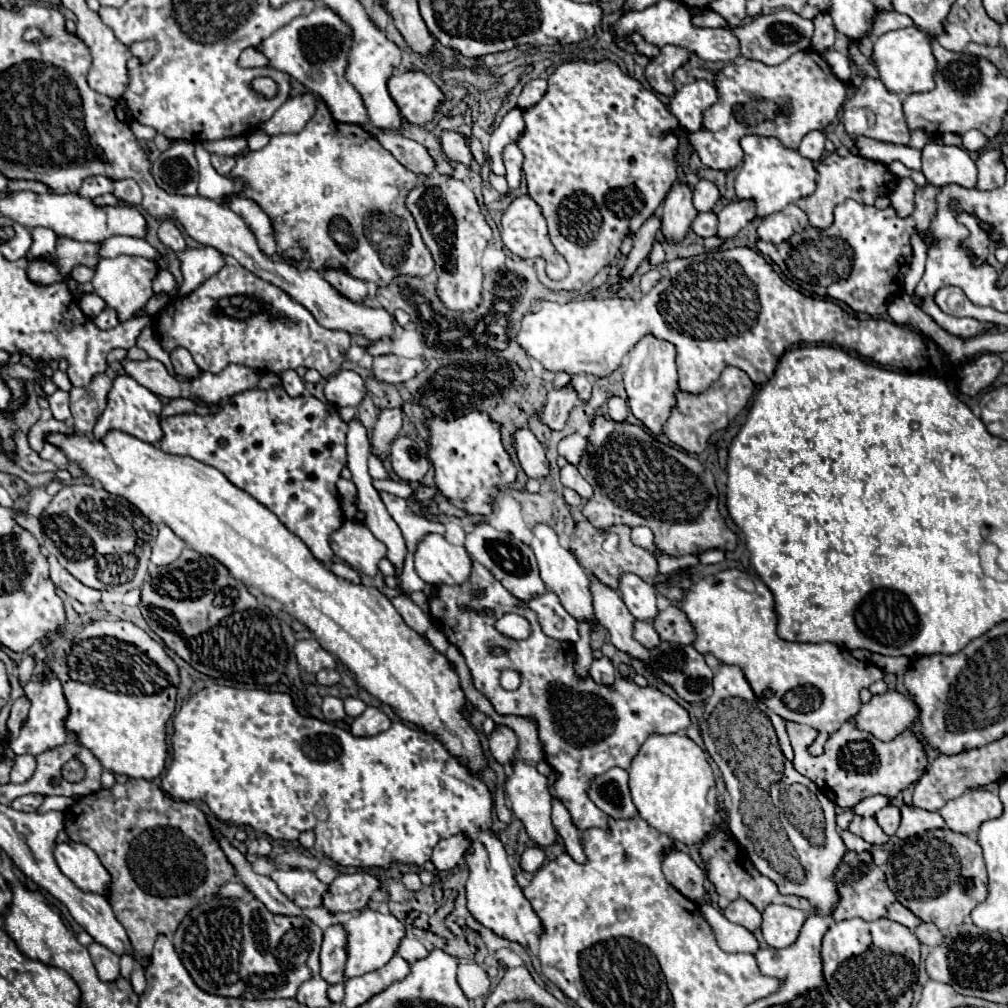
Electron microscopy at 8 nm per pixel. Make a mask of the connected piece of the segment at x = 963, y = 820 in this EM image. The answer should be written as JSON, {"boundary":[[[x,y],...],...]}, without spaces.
{"boundary":[[[989,788],[967,790],[941,808],[941,816],[947,822],[947,828],[959,834],[975,834],[983,822],[999,818],[1001,814],[1003,804],[997,792]]]}

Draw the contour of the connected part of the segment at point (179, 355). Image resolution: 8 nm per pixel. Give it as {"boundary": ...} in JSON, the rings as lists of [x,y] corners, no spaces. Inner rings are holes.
{"boundary":[[[175,348],[169,356],[171,356],[171,362],[173,362],[175,374],[185,376],[185,378],[189,378],[189,380],[193,380],[193,378],[197,378],[197,374],[201,374],[201,370],[197,368],[197,364],[195,364],[193,356],[189,354],[189,350],[185,350],[185,348]]]}

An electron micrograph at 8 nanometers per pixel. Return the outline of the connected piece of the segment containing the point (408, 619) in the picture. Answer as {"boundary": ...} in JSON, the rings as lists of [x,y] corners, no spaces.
{"boundary":[[[397,596],[397,598],[393,598],[391,602],[393,602],[395,610],[401,614],[401,618],[405,620],[405,624],[407,624],[409,628],[413,628],[419,636],[425,636],[425,632],[427,632],[427,628],[431,626],[431,622],[429,622],[429,618],[423,614],[423,610],[421,610],[419,606],[415,606],[407,596]]]}

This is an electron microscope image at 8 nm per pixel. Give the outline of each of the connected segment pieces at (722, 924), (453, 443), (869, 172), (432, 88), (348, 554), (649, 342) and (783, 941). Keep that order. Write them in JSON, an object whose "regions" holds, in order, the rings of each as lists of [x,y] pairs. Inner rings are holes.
{"regions":[[[[711,904],[701,906],[701,912],[705,916],[705,920],[709,922],[709,926],[715,932],[715,938],[719,942],[719,947],[725,952],[749,952],[755,954],[759,950],[759,944],[755,940],[755,936],[745,930],[743,926],[737,926],[733,922],[729,922],[717,908],[713,908]]],[[[471,410],[463,416],[427,418],[429,460],[435,468],[435,486],[455,506],[467,514],[489,516],[493,512],[493,490],[515,484],[517,468],[503,446],[501,424],[493,422],[489,414]]],[[[837,148],[835,152],[827,154],[819,166],[817,166],[817,190],[811,196],[805,196],[797,200],[795,204],[809,216],[809,226],[815,226],[819,230],[829,228],[833,224],[833,208],[847,198],[853,198],[861,204],[873,204],[877,196],[891,194],[897,184],[897,178],[889,172],[887,166],[881,166],[879,162],[871,162],[867,158],[861,158],[857,154],[851,154],[847,148]]],[[[419,70],[395,72],[389,78],[387,88],[401,116],[415,126],[429,124],[445,102],[441,88]]],[[[345,520],[345,524],[331,534],[331,548],[337,558],[367,576],[379,572],[379,560],[387,556],[387,546],[373,536],[373,532],[359,524]]],[[[643,338],[627,358],[625,366],[625,390],[629,396],[629,408],[635,418],[653,434],[663,432],[663,424],[671,416],[677,404],[677,368],[673,344],[657,338]]],[[[769,904],[763,912],[763,938],[771,948],[787,948],[797,940],[805,920],[807,914],[801,910],[795,910],[791,906]]]]}

